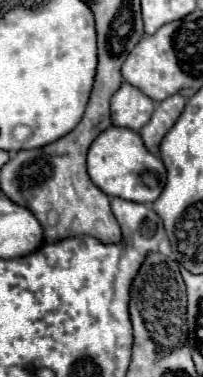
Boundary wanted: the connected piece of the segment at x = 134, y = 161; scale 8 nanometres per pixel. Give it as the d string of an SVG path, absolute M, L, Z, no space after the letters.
M108 127L102 131L88 151L88 175L96 187L110 197L134 203L154 203L166 185L166 167L162 159L146 151L140 135L124 127Z

